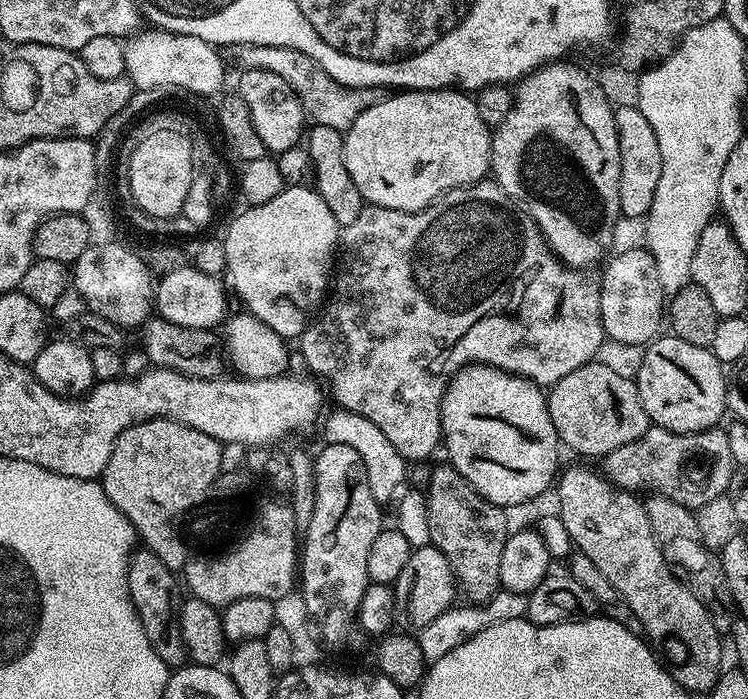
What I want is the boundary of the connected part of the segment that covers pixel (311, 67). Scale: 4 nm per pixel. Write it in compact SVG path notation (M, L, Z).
M233 44L227 49L227 59L237 64L237 69L249 72L250 70L270 70L270 74L278 74L290 90L299 98L304 107L307 119L312 124L334 126L334 130L344 132L351 126L358 114L362 114L371 104L381 99L379 88L351 88L338 83L314 58L306 58L298 50L290 50L286 46L258 46L257 44Z

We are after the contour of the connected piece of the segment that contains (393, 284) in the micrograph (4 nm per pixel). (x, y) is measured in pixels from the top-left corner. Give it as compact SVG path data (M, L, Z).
M485 178L479 184L467 184L464 188L455 188L452 192L445 192L440 199L434 201L428 208L423 208L421 212L403 212L402 210L390 210L377 204L366 206L362 214L350 226L342 229L342 256L344 261L339 261L338 271L334 276L334 296L336 300L329 299L323 309L324 320L316 318L309 323L304 332L298 337L298 350L305 356L308 364L307 371L316 376L321 376L328 383L328 388L332 391L332 396L337 400L336 404L341 409L353 412L368 418L386 434L391 445L398 454L404 456L408 462L413 460L424 460L437 447L442 444L442 422L440 421L440 411L444 402L444 395L448 388L430 388L430 378L424 376L424 368L430 364L428 358L428 344L430 342L430 330L434 330L434 322L438 320L436 314L450 308L450 304L496 304L504 306L502 314L498 316L486 316L482 324L492 326L492 340L468 340L466 342L466 352L476 354L480 358L480 364L488 364L492 368L500 368L503 372L513 372L516 376L525 376L528 380L533 380L535 384L541 386L551 386L556 384L570 370L578 370L578 366L593 363L597 359L596 351L603 344L606 344L604 327L602 326L602 314L600 313L600 289L595 283L587 280L587 275L581 274L573 268L560 263L556 255L548 247L548 241L540 233L540 227L529 218L527 212L519 207L515 200L512 200L500 189L499 184L491 179Z

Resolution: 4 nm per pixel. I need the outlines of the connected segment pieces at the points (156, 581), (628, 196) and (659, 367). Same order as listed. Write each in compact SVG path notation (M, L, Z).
M147 550L139 551L133 551L128 562L128 593L142 622L142 630L146 630L150 646L154 646L154 654L158 654L158 658L162 658L162 662L166 662L169 669L175 670L188 660L188 651L182 642L180 629L182 595L176 589L178 576L166 567L158 554Z
M639 107L615 109L616 133L618 134L618 154L620 155L620 189L618 202L620 203L621 217L632 220L647 217L650 206L654 206L654 190L658 186L658 178L662 178L662 149L658 147L658 137L650 122L646 122L646 114L642 114Z
M661 334L643 352L644 357L640 360L640 369L634 372L634 379L642 406L655 427L671 432L705 432L721 423L719 420L726 416L726 372L711 348L694 346L671 334Z

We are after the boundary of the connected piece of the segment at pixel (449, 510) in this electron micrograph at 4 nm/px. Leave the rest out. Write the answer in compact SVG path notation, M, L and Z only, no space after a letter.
M443 463L429 474L426 487L430 544L446 554L457 585L463 591L465 588L473 601L483 602L501 591L498 566L502 566L502 550L510 535L509 513L478 494L451 463Z

